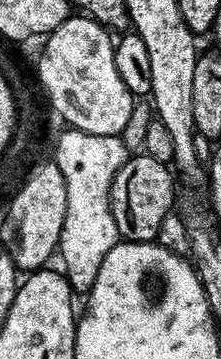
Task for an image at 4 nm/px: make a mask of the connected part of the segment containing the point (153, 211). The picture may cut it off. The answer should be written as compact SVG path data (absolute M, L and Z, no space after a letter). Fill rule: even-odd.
M146 154L138 155L132 155L117 170L111 186L111 208L120 237L131 242L151 242L158 237L161 224L165 222L167 216L172 215L176 207L176 177L172 169L168 165L157 162L157 158Z

